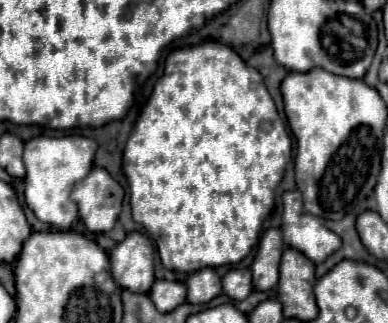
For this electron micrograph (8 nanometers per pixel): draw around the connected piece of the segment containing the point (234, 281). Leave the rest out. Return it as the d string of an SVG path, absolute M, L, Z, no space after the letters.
M235 268L223 276L223 292L231 300L243 300L249 296L251 290L253 290L253 280L249 268Z

